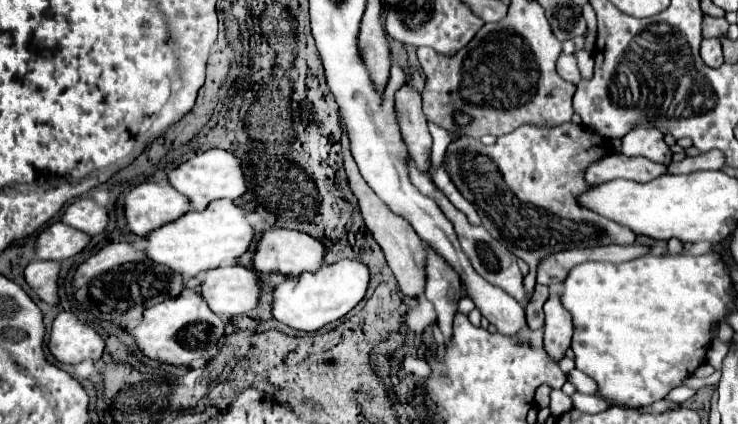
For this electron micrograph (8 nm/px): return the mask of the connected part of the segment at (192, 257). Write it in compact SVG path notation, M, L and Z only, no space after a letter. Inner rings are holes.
M219 199L213 201L205 211L191 211L177 221L163 225L147 235L147 257L155 263L163 263L173 271L181 273L185 279L185 288L196 290L201 280L195 275L227 265L237 263L239 257L251 247L255 239L255 229L247 223L245 215L239 213L239 203ZM189 277L193 277L190 278Z

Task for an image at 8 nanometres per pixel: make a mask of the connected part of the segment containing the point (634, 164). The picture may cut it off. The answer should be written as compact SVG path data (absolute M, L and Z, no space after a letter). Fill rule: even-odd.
M611 153L599 163L593 163L585 171L585 179L591 185L613 179L631 179L631 181L651 181L667 173L667 165L647 161L645 157L627 157L623 153Z

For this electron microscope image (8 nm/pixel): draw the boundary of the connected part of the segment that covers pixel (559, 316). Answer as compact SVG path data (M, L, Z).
M551 293L545 303L545 349L547 353L559 361L571 345L573 337L573 321L571 313L563 309L559 301L559 293Z

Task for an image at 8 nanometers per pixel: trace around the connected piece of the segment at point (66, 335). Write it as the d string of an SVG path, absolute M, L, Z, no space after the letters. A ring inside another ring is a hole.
M71 311L57 315L49 339L49 351L57 361L77 365L85 359L99 359L103 355L103 349L103 337L93 327L83 323L77 315L73 315Z

